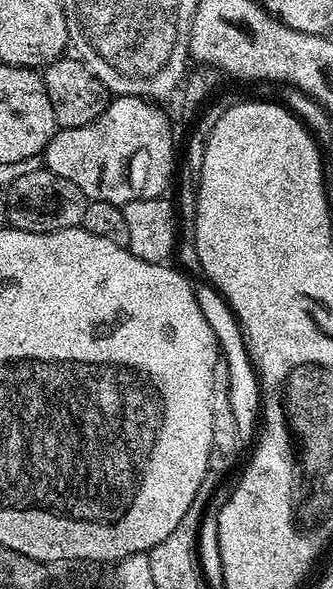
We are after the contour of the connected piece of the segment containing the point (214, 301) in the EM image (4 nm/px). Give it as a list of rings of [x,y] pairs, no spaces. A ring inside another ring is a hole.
[[[202,282],[202,285],[195,287],[194,296],[197,298],[197,306],[200,307],[200,312],[207,319],[208,326],[211,327],[213,334],[216,335],[222,362],[228,366],[229,405],[232,406],[232,414],[235,415],[239,441],[244,444],[248,441],[248,443],[251,443],[255,439],[258,428],[261,392],[258,386],[257,373],[246,349],[245,336],[242,334],[241,325],[238,323],[234,312],[231,311],[229,304],[219,295],[213,285]]]

